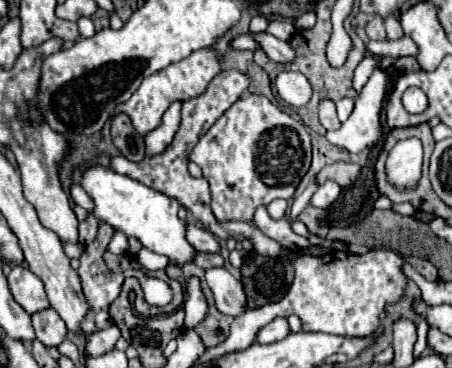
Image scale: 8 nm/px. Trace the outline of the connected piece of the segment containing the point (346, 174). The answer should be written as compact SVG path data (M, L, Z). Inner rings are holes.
M337 162L337 164L331 164L331 166L325 166L317 176L315 176L315 180L317 180L317 184L323 184L325 180L333 180L333 182L337 182L337 184L347 184L347 186L351 186L353 184L353 180L357 178L357 174L359 174L359 164L353 164L353 162Z

